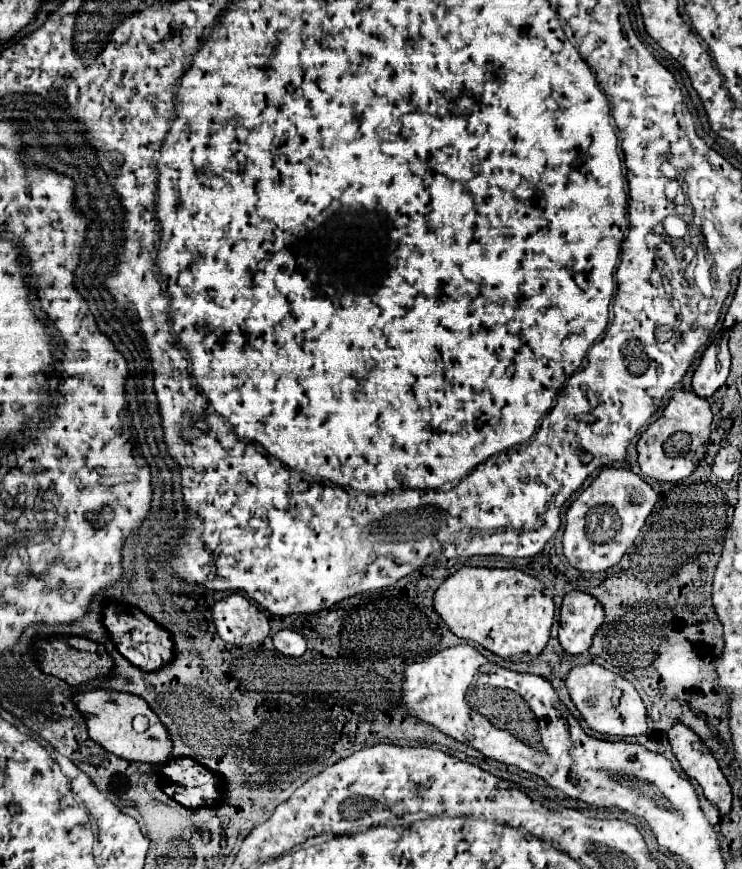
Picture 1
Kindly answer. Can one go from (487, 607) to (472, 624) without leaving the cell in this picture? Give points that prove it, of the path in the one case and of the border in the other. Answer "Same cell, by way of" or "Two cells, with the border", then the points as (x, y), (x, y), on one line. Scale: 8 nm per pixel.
Same cell, by way of (474, 611)

